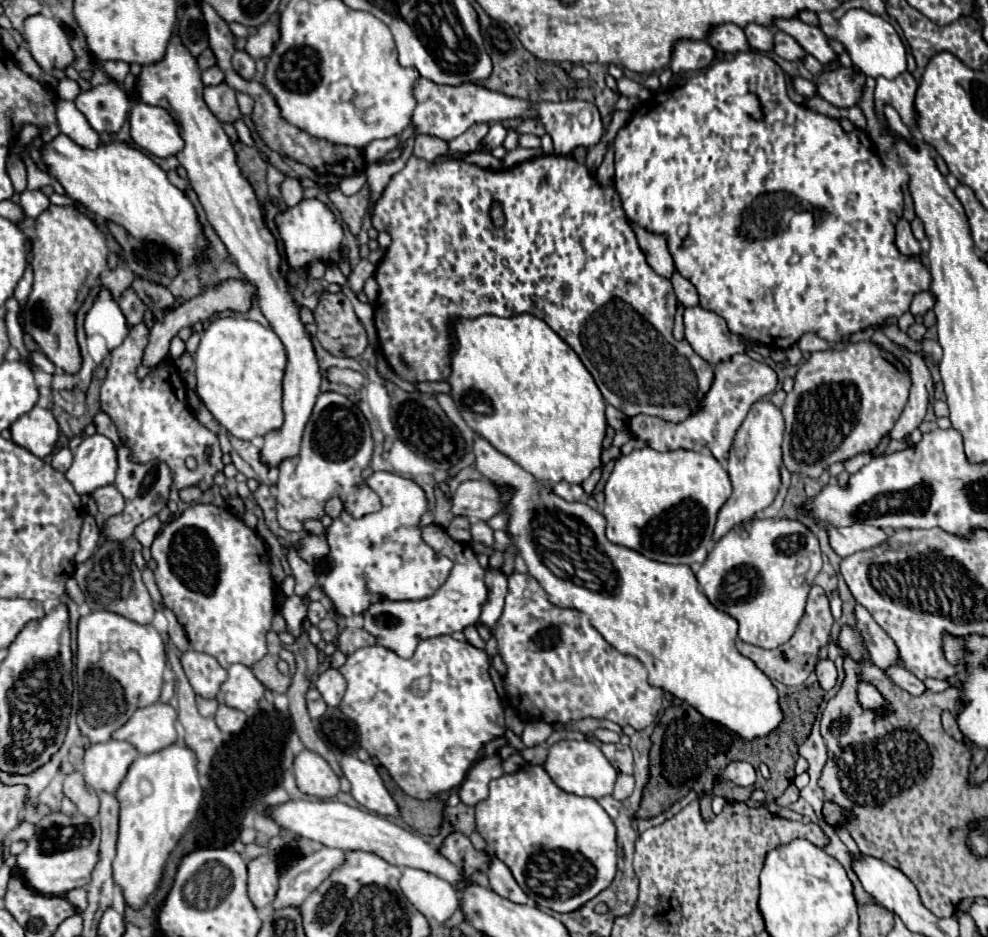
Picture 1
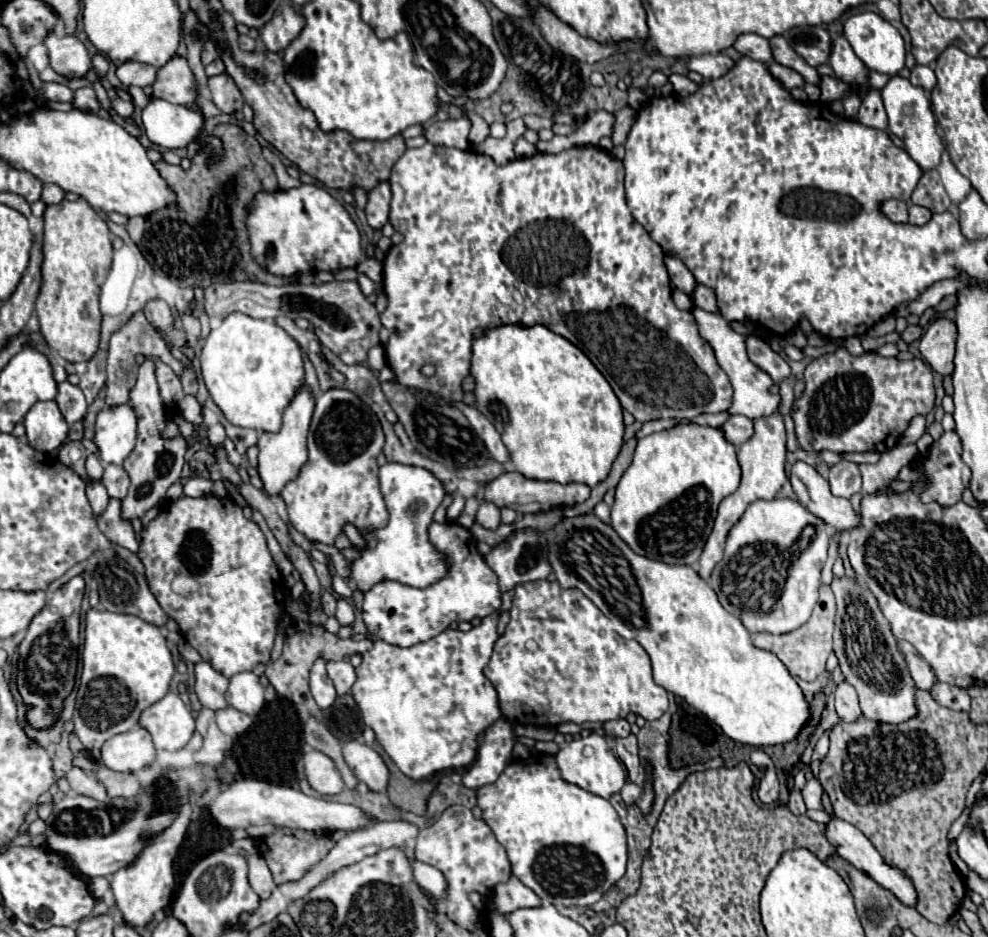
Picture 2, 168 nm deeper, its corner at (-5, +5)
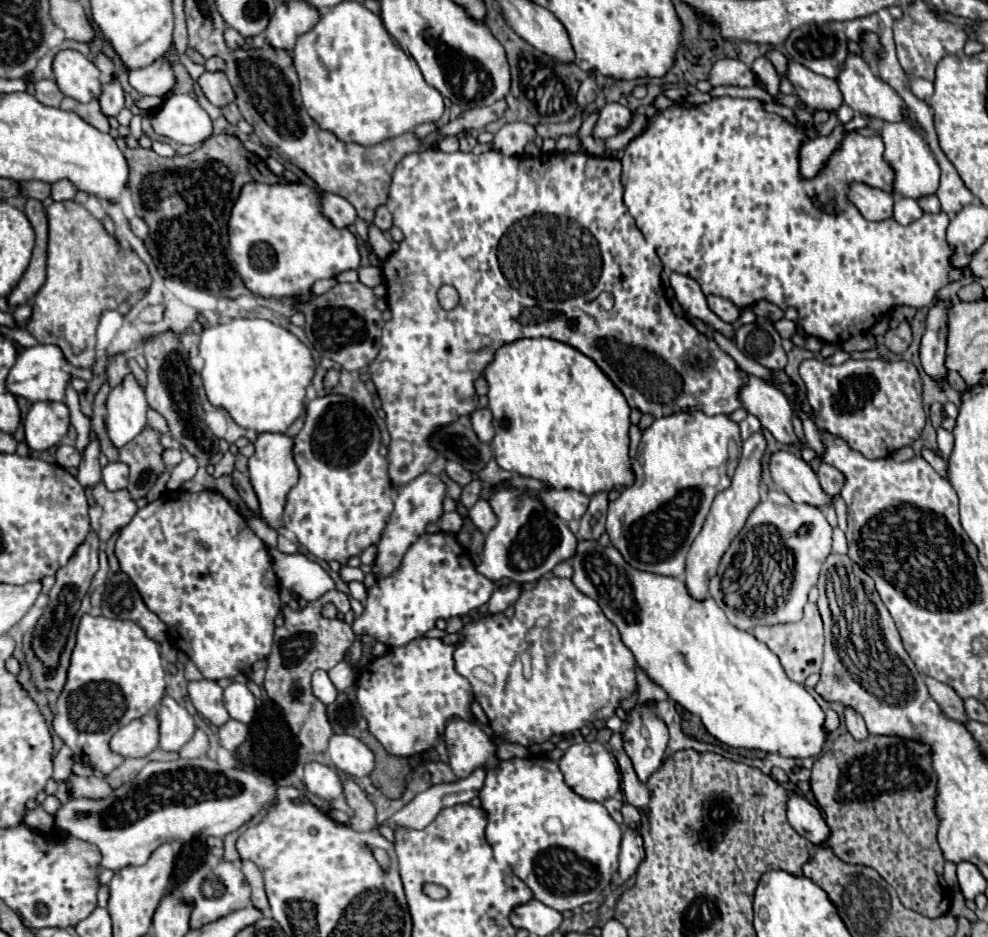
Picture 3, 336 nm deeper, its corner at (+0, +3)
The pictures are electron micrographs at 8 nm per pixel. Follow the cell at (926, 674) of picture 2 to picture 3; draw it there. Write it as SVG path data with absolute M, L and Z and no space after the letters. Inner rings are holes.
M924 677L924 683L928 687L930 697L938 703L938 707L942 709L942 713L946 713L950 719L954 721L966 721L968 717L964 715L964 705L962 699L956 695L956 691L932 677Z

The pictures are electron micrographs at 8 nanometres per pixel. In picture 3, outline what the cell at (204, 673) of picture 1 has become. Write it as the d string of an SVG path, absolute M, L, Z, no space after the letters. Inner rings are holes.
M208 679L190 681L188 695L190 695L190 701L196 707L196 711L202 717L206 717L210 723L214 723L216 727L224 725L230 719L228 711L224 709L224 703L222 703L222 687L216 681L208 681Z

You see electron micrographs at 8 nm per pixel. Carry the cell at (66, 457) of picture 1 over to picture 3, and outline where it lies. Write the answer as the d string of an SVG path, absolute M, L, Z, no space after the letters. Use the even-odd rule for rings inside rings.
M60 445L56 451L56 463L60 467L78 467L80 459L80 453L72 445Z

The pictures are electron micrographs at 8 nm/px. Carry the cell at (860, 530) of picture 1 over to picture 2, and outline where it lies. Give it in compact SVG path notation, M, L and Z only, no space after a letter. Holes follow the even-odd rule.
M795 461L789 481L799 503L803 503L813 515L821 517L833 529L849 531L853 525L857 525L857 513L851 509L851 503L847 499L835 497L829 491L827 479L823 479L813 465Z

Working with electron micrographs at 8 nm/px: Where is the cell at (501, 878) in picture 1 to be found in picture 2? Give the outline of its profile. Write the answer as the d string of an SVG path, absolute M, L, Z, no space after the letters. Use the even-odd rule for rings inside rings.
M511 877L507 883L497 885L497 889L493 893L493 901L501 915L509 915L523 907L541 905L541 899L529 887L525 887L517 877Z

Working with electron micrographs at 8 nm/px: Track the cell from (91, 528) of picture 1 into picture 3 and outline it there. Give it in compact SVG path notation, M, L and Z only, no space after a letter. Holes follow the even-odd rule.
M90 433L90 445L86 447L86 453L82 457L82 463L78 465L78 475L76 475L82 487L94 487L96 483L100 483L102 477L100 477L98 455L100 455L100 445L96 437Z

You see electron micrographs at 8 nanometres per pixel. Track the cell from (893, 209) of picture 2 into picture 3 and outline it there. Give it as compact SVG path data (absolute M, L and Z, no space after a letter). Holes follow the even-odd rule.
M852 183L850 185L850 201L858 207L862 217L868 221L882 221L882 219L892 217L894 197L886 191L868 187L864 183Z

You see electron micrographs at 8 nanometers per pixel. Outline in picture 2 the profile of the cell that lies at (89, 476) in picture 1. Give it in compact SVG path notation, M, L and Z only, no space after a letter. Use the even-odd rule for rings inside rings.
M129 403L117 407L105 407L97 415L95 445L99 447L99 459L105 463L121 465L133 451L137 441L137 413Z

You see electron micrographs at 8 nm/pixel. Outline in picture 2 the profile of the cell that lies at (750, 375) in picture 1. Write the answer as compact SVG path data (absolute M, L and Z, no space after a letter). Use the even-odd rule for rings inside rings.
M749 335L745 339L745 345L747 345L747 355L749 359L761 367L765 373L769 373L773 377L775 383L781 383L785 377L789 377L791 369L787 365L787 361L775 353L771 349L771 345L763 339L763 337L757 337L757 335Z

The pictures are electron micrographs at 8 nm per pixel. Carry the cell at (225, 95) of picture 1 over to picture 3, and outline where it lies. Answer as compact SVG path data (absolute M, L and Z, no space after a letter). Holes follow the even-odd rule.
M214 71L214 73L204 73L200 79L198 79L204 95L208 97L208 101L216 107L226 107L228 103L234 101L234 91L226 79L226 75L222 71Z

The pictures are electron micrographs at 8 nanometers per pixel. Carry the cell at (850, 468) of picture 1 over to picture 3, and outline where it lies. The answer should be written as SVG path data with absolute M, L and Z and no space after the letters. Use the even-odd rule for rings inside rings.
M839 497L835 502L835 511L837 515L838 527L842 529L842 531L847 530L847 506L844 500Z

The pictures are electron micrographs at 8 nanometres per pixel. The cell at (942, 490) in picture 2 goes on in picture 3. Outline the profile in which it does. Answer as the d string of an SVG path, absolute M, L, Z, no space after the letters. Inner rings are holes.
M938 429L938 447L940 447L940 451L944 453L944 455L950 455L952 453L952 447L954 447L954 437L952 437L952 433L950 431L946 431L946 429Z

